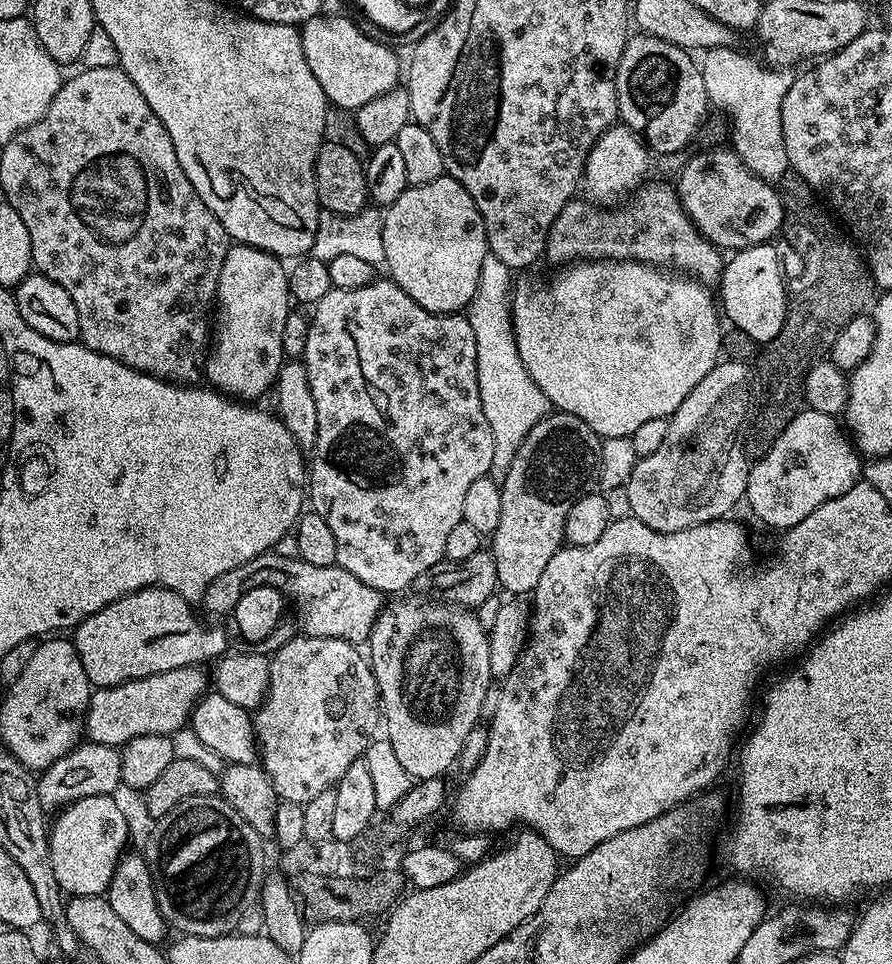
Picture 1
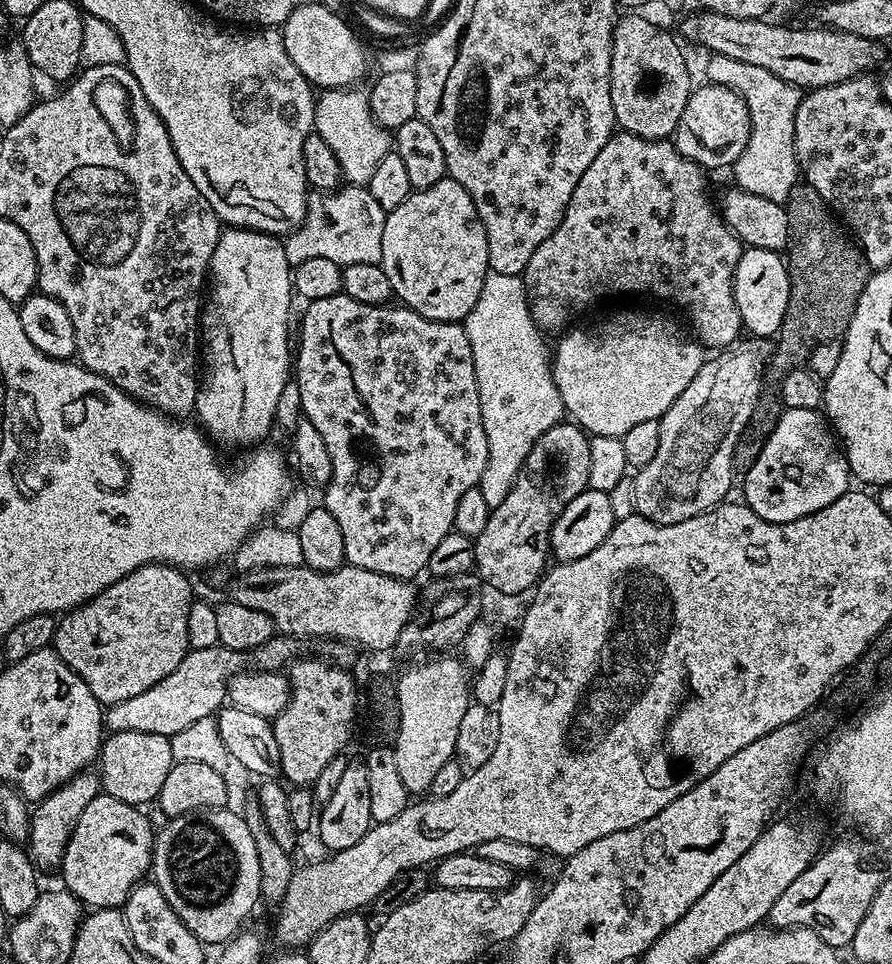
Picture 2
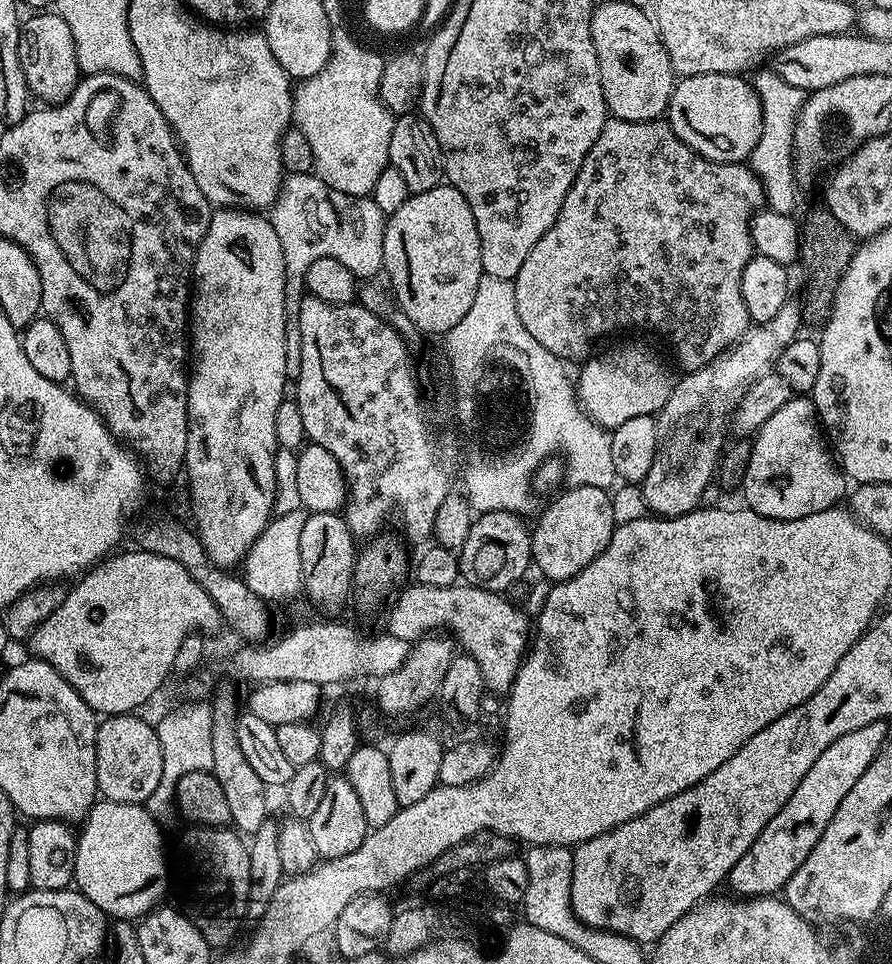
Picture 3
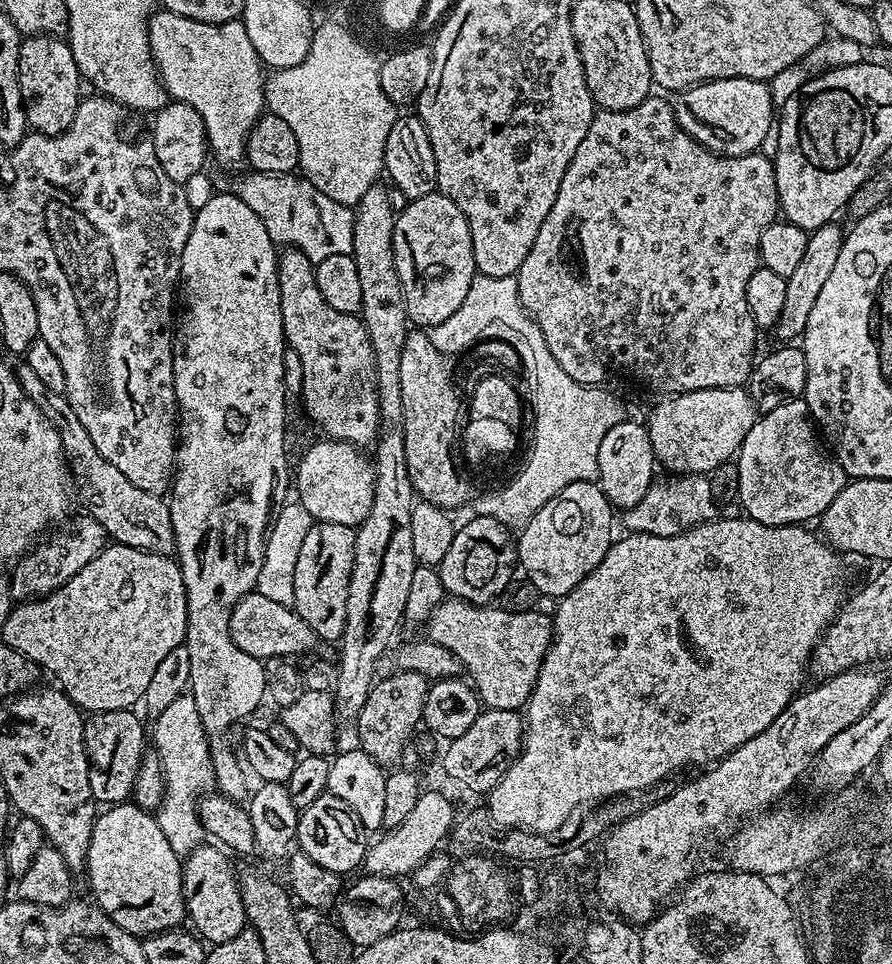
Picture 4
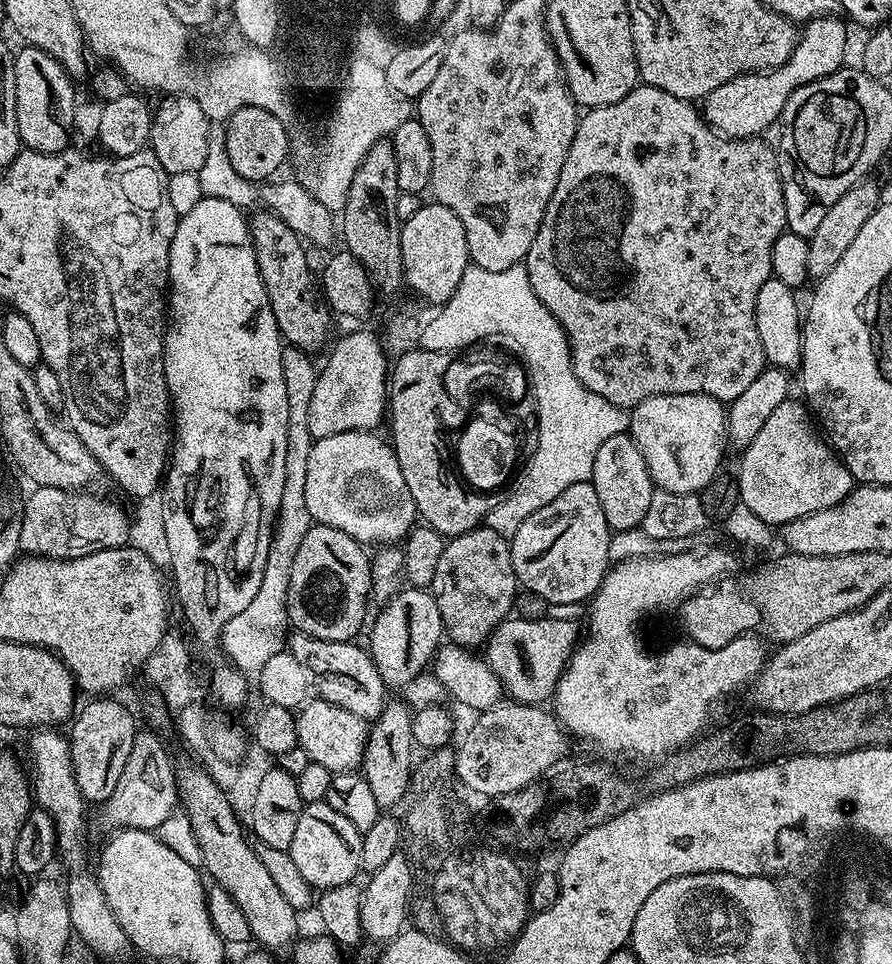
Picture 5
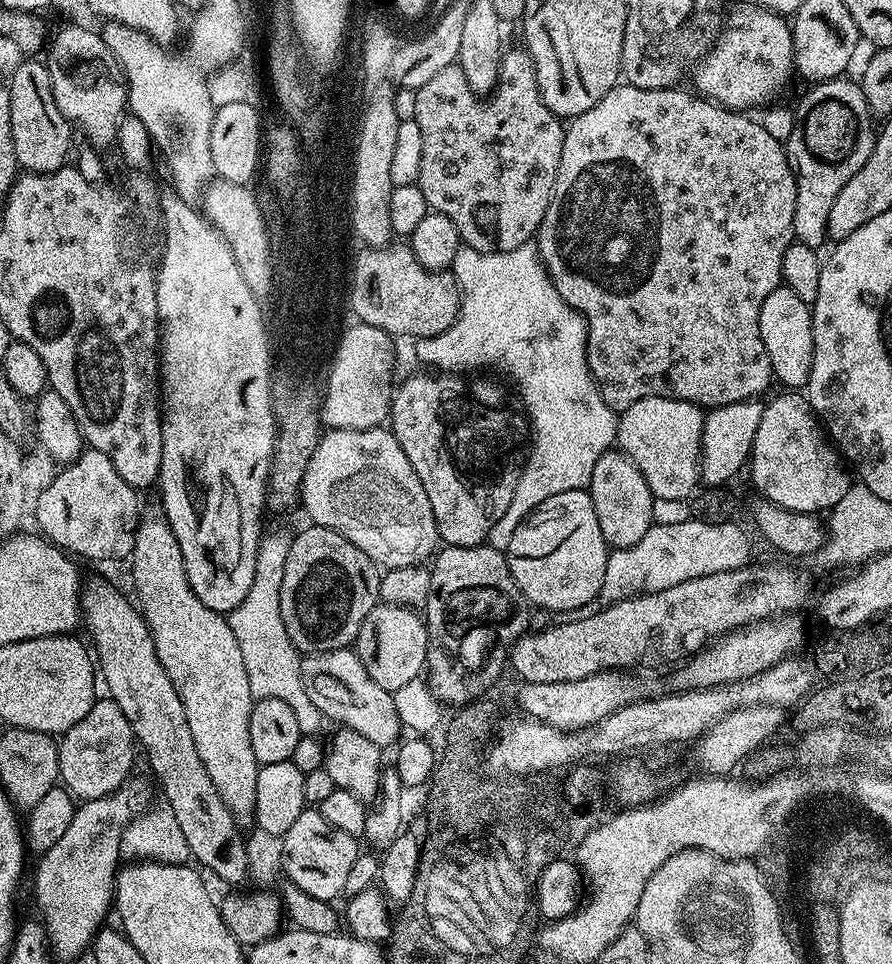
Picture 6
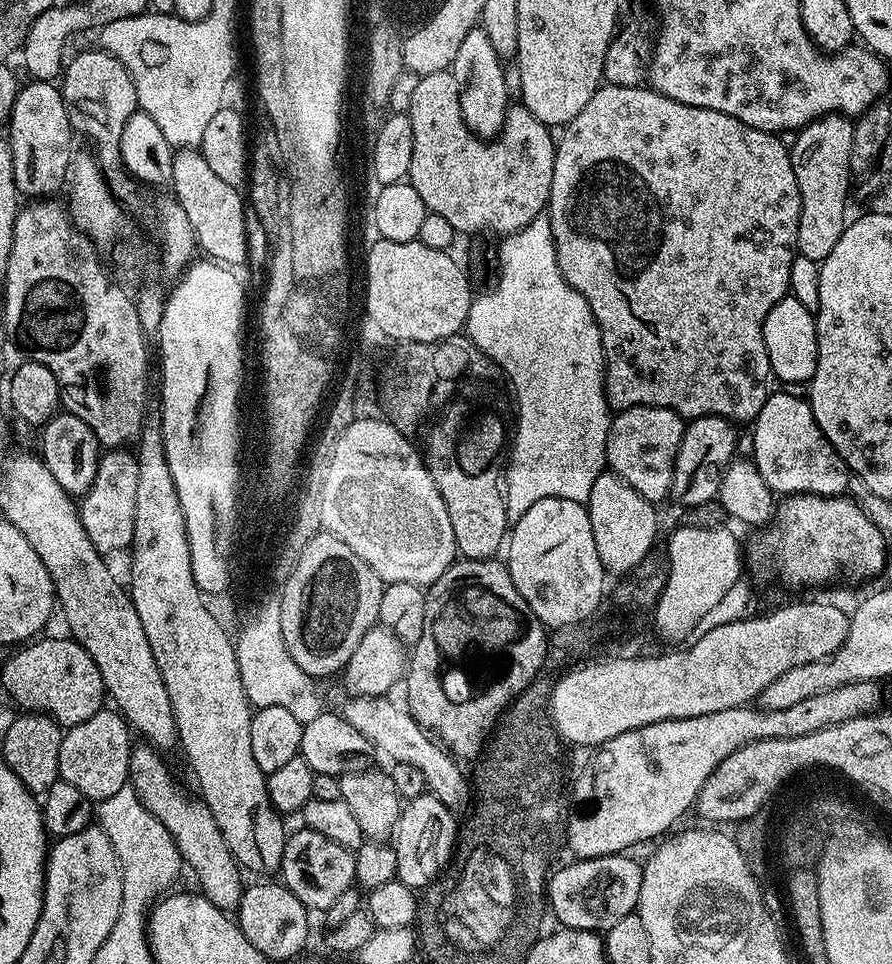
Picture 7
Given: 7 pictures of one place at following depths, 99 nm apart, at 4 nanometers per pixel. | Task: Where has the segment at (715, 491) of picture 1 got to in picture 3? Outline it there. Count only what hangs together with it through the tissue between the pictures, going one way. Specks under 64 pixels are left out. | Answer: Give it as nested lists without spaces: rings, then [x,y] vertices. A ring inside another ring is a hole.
[[[789,298],[774,318],[761,324],[753,323],[725,352],[698,370],[684,372],[681,380],[679,377],[673,383],[672,393],[656,416],[656,453],[642,481],[649,513],[660,518],[681,516],[703,501],[704,492],[713,483],[726,448],[724,435],[729,435],[732,413],[750,386],[767,381],[767,376],[777,371],[786,346],[801,335],[800,320],[802,324],[801,305]]]

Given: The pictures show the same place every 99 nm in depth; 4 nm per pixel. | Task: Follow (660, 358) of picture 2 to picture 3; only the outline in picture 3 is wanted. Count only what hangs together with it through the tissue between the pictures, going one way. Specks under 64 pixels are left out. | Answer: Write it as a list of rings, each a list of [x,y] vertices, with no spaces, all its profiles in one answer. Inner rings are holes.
[[[620,344],[613,356],[604,356],[601,360],[592,359],[588,358],[583,361],[584,369],[581,370],[580,377],[575,377],[574,387],[584,413],[605,430],[622,426],[622,422],[630,418],[653,415],[657,410],[663,408],[665,400],[672,393],[674,376],[664,369],[662,361],[656,360],[654,353],[648,352],[644,344]]]

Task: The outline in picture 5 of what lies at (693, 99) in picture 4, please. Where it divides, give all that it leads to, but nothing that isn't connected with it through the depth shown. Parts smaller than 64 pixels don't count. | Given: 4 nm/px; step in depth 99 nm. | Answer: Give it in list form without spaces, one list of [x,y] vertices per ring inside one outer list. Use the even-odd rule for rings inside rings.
[[[817,16],[813,20],[807,21],[799,33],[795,50],[790,59],[780,68],[771,69],[767,74],[763,72],[741,73],[730,82],[723,83],[718,89],[705,97],[702,114],[705,120],[721,135],[729,136],[732,139],[753,139],[759,137],[762,131],[768,129],[775,121],[776,123],[783,117],[786,102],[790,94],[810,81],[826,77],[834,73],[843,65],[844,48],[849,34],[847,23],[836,16]]]

